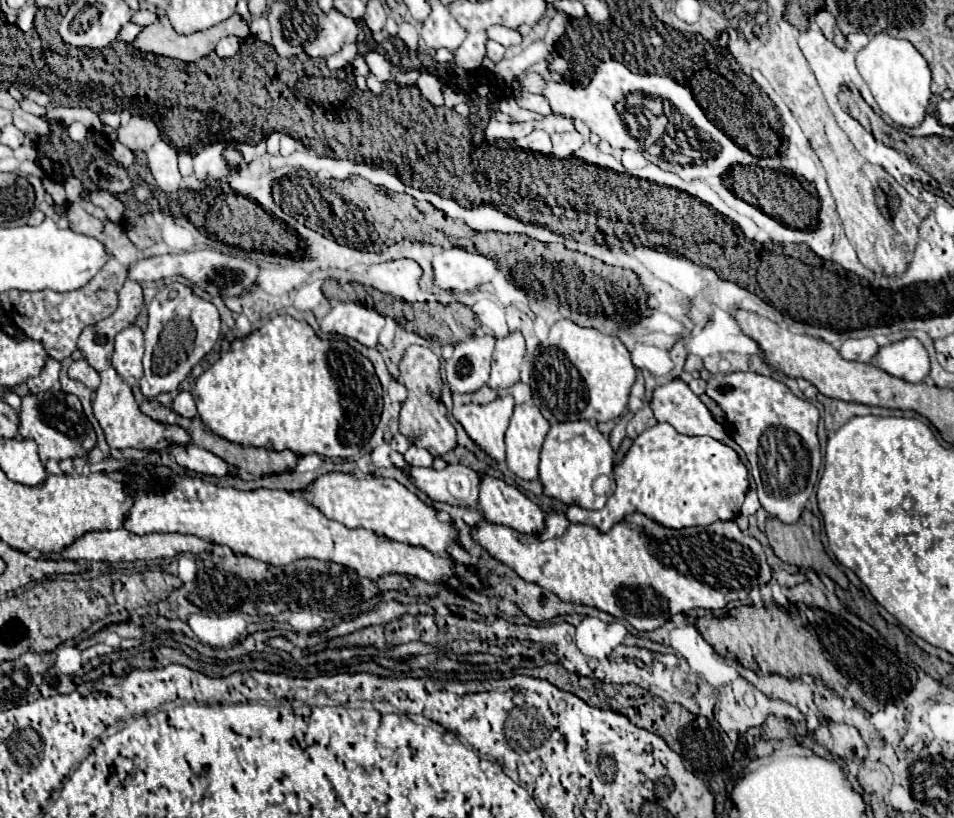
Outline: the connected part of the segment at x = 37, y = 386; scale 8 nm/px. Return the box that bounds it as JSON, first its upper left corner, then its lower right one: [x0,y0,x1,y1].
[26,355,60,393]

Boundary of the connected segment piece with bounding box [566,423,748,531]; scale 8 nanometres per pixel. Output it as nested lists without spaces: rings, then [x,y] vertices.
[[[658,423],[656,427],[646,429],[640,433],[630,451],[626,453],[624,461],[614,467],[614,477],[616,477],[616,491],[612,497],[608,497],[606,505],[598,511],[582,509],[578,505],[570,505],[566,511],[566,517],[572,523],[584,523],[584,525],[594,525],[600,531],[608,531],[614,523],[622,521],[626,513],[640,511],[648,515],[650,519],[662,523],[664,527],[680,529],[680,527],[692,527],[692,525],[708,525],[716,519],[734,519],[740,513],[740,505],[744,501],[744,493],[748,489],[748,471],[746,465],[740,461],[738,453],[724,443],[712,439],[712,437],[688,437],[678,433],[672,425],[668,423]]]

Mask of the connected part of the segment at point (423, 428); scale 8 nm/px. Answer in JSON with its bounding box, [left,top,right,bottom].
[398,345,456,457]

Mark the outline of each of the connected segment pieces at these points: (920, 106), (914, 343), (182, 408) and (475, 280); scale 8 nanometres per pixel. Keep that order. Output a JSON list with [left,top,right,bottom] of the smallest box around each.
[[856,33,932,127],[870,337,930,383],[172,391,196,417],[432,249,500,291]]

